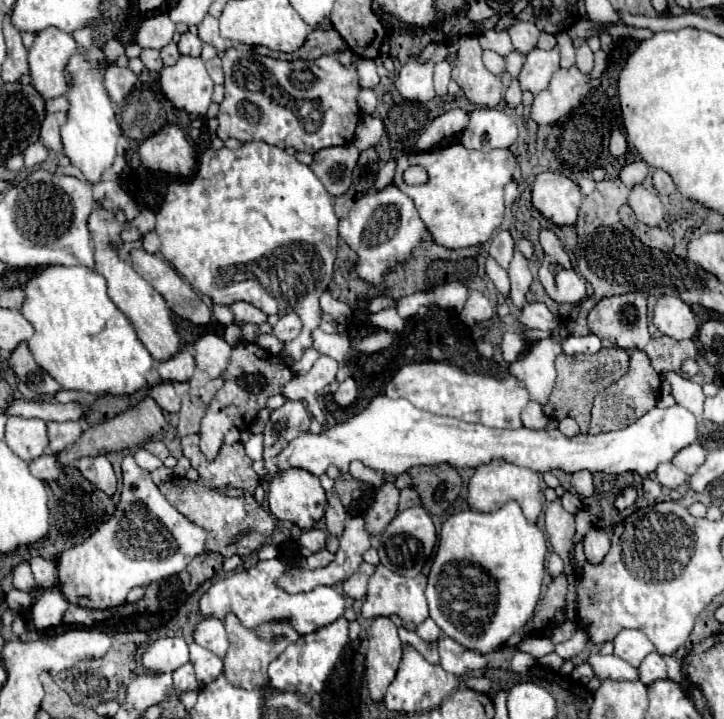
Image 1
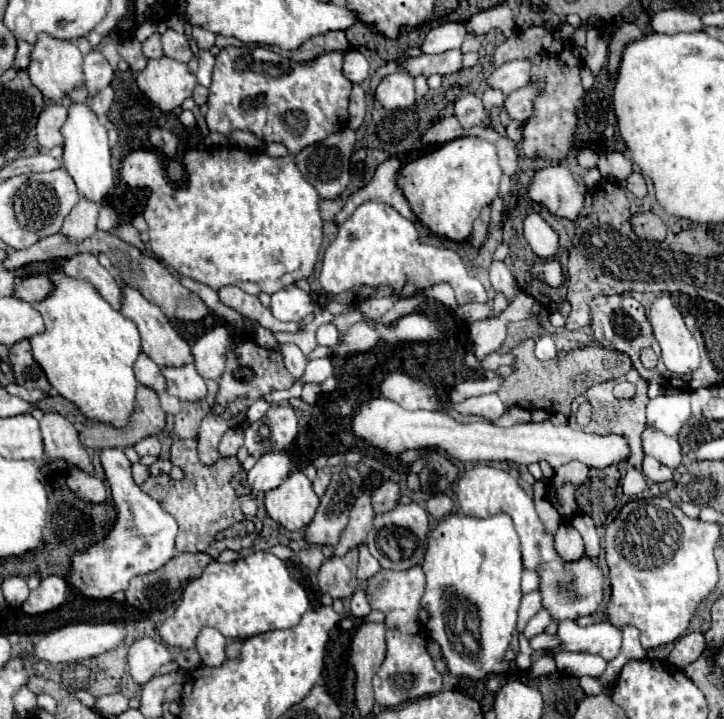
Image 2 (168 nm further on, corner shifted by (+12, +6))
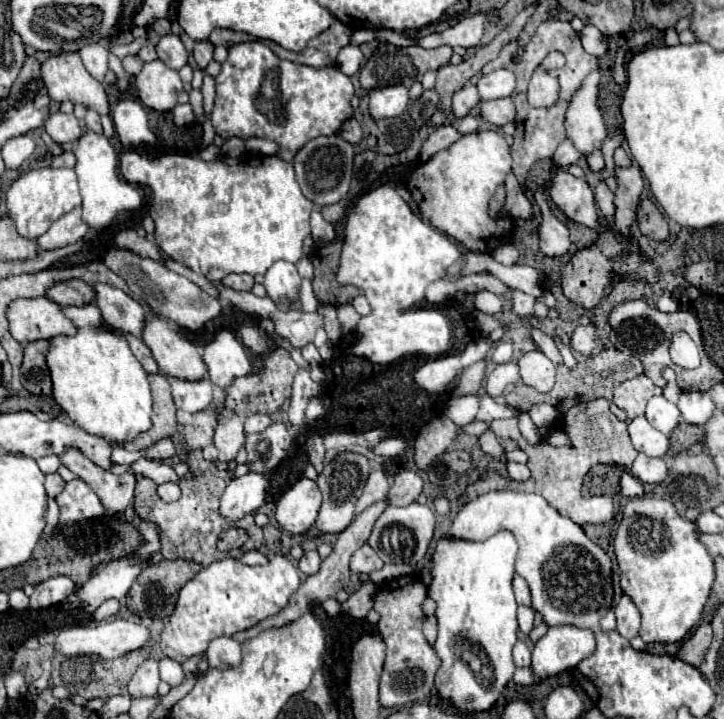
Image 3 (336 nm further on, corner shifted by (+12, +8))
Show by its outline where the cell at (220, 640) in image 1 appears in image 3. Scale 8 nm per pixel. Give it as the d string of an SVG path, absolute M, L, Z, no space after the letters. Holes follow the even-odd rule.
M216 638L206 650L206 658L212 668L234 668L242 662L242 648L234 638Z

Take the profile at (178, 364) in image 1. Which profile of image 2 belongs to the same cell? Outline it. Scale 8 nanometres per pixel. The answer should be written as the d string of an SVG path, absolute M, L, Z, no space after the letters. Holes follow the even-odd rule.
M194 364L166 366L166 368L162 368L162 374L168 382L168 394L172 394L180 400L188 400L188 402L196 402L196 400L204 398L206 384L204 384L202 376L198 376Z

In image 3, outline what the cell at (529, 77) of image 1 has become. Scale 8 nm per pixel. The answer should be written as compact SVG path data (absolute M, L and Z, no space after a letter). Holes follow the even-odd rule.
M494 70L486 76L480 76L476 82L478 94L482 100L496 100L496 98L506 98L512 94L516 84L516 78L508 70Z

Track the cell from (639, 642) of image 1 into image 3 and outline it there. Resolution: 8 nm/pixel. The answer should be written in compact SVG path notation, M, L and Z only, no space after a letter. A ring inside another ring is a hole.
M572 624L552 626L536 642L530 668L538 680L544 680L574 668L580 660L590 656L594 648L596 642L590 630L582 630Z

